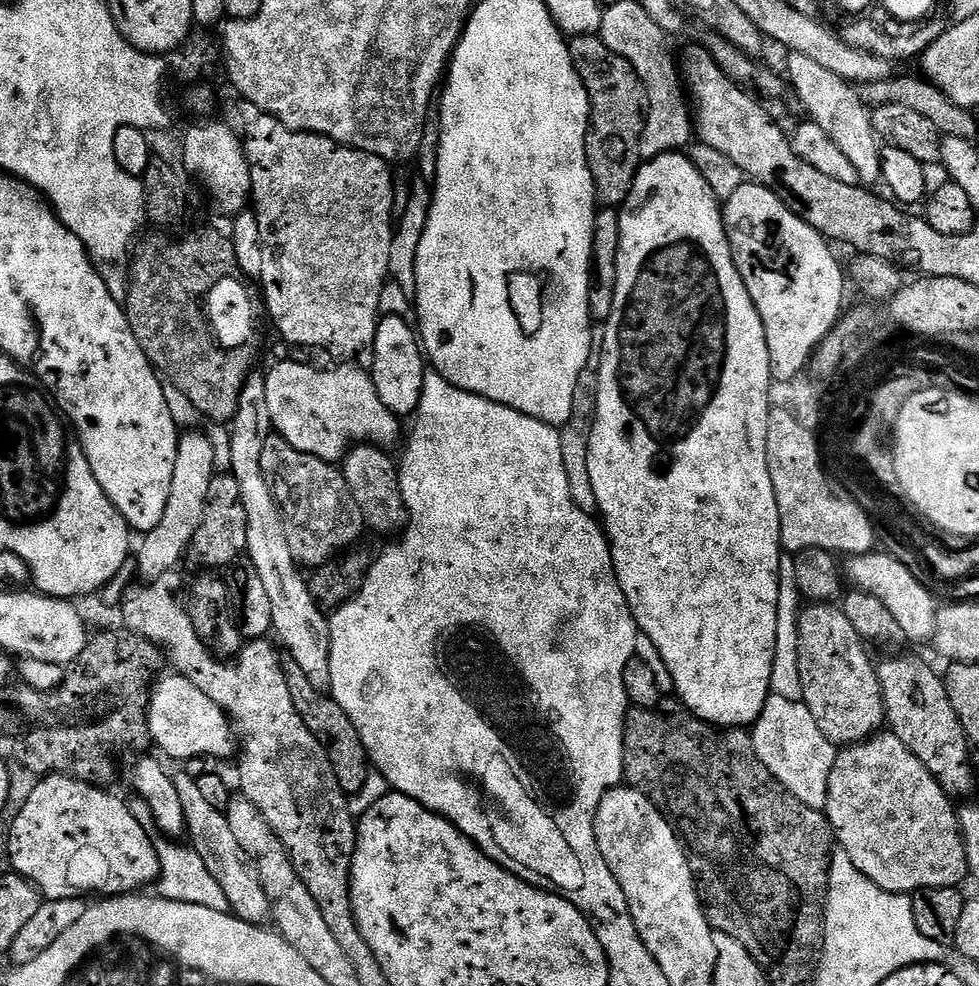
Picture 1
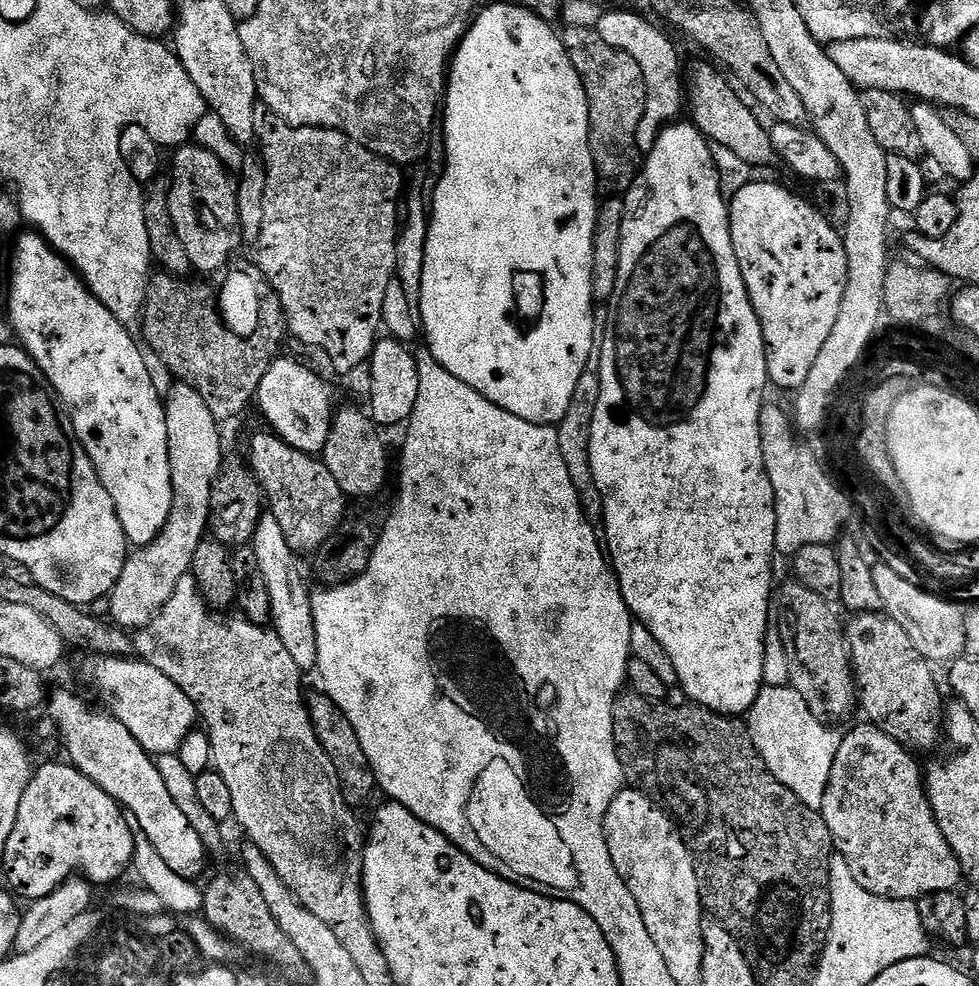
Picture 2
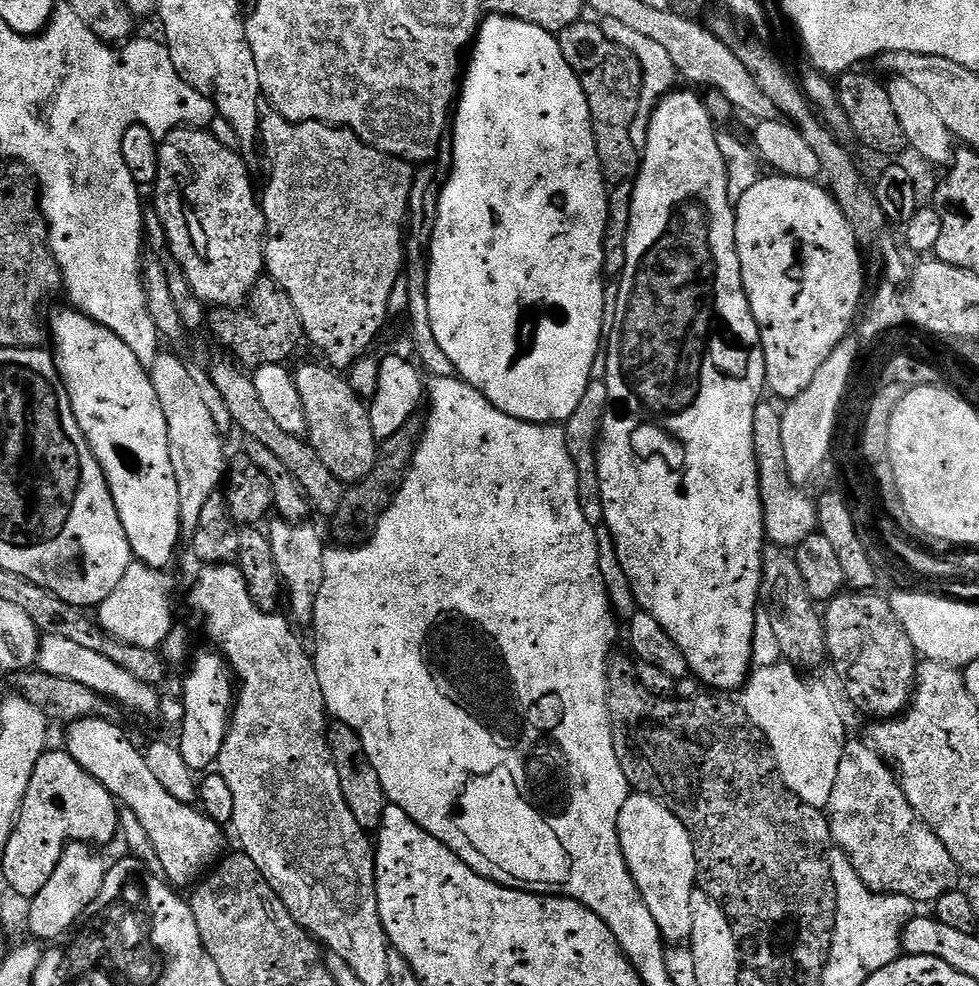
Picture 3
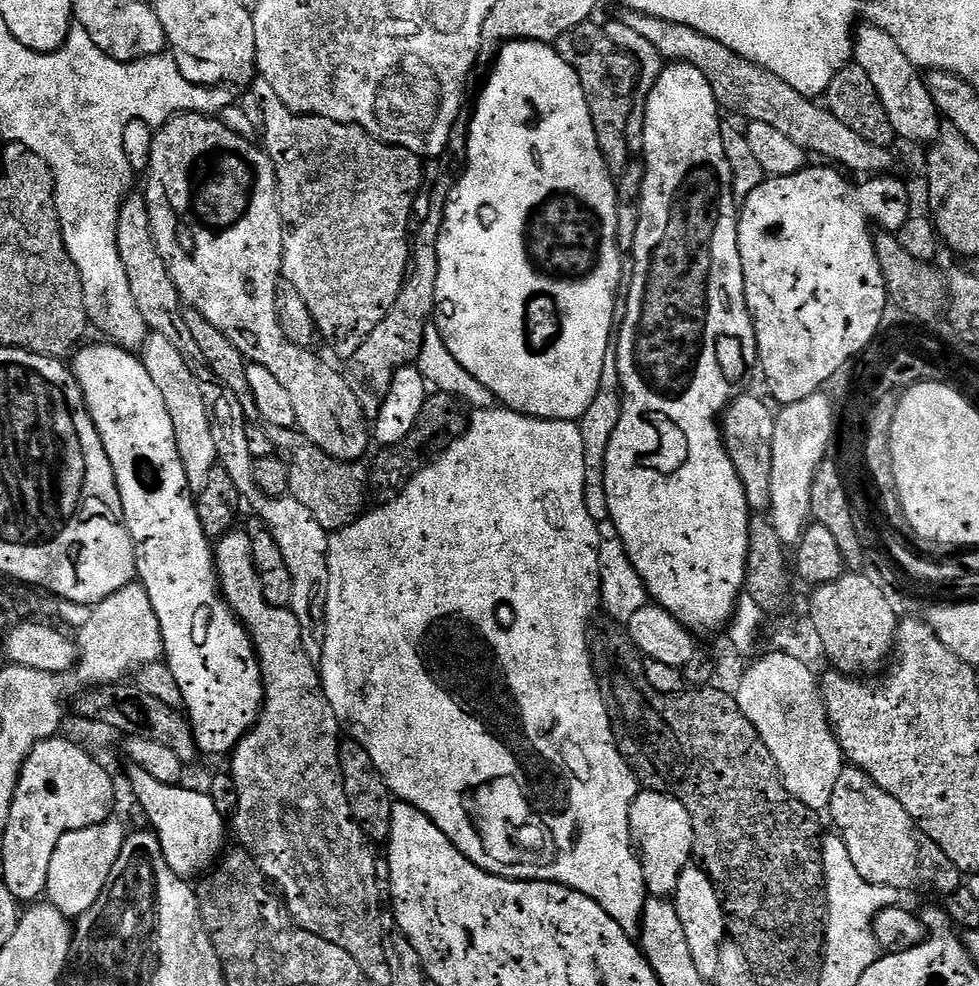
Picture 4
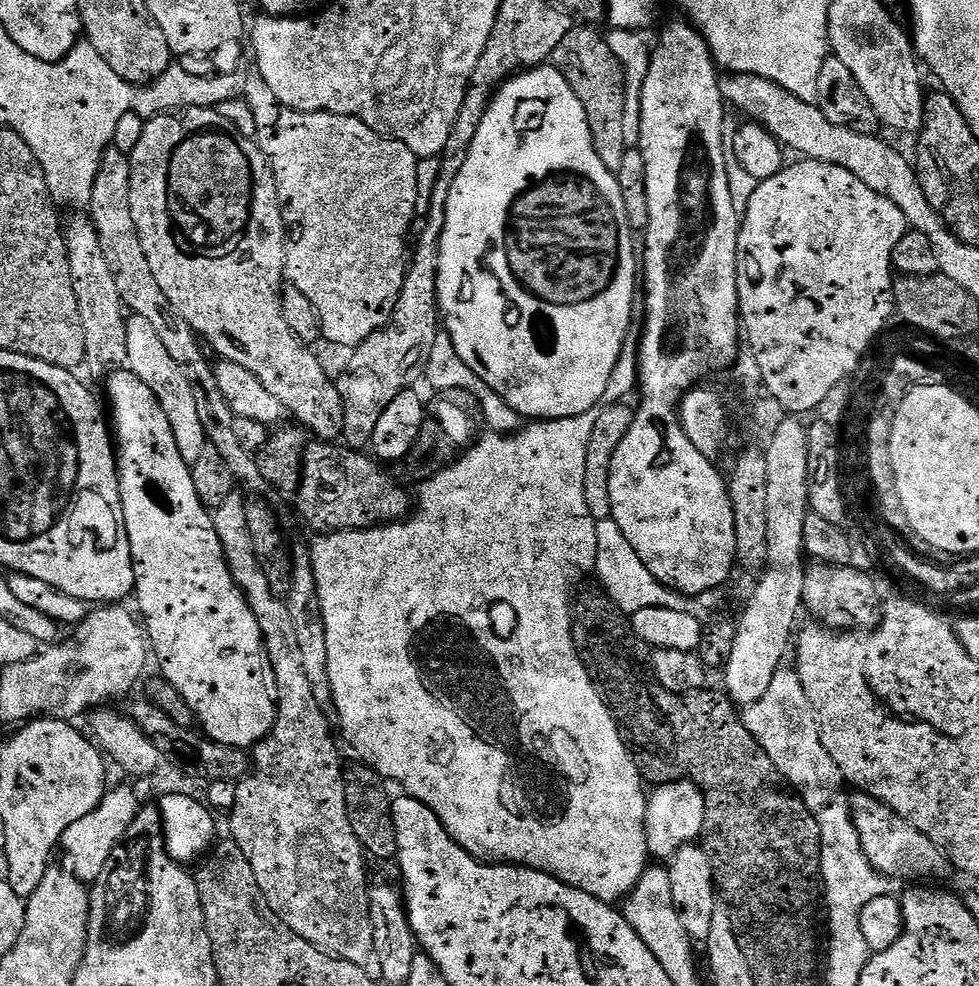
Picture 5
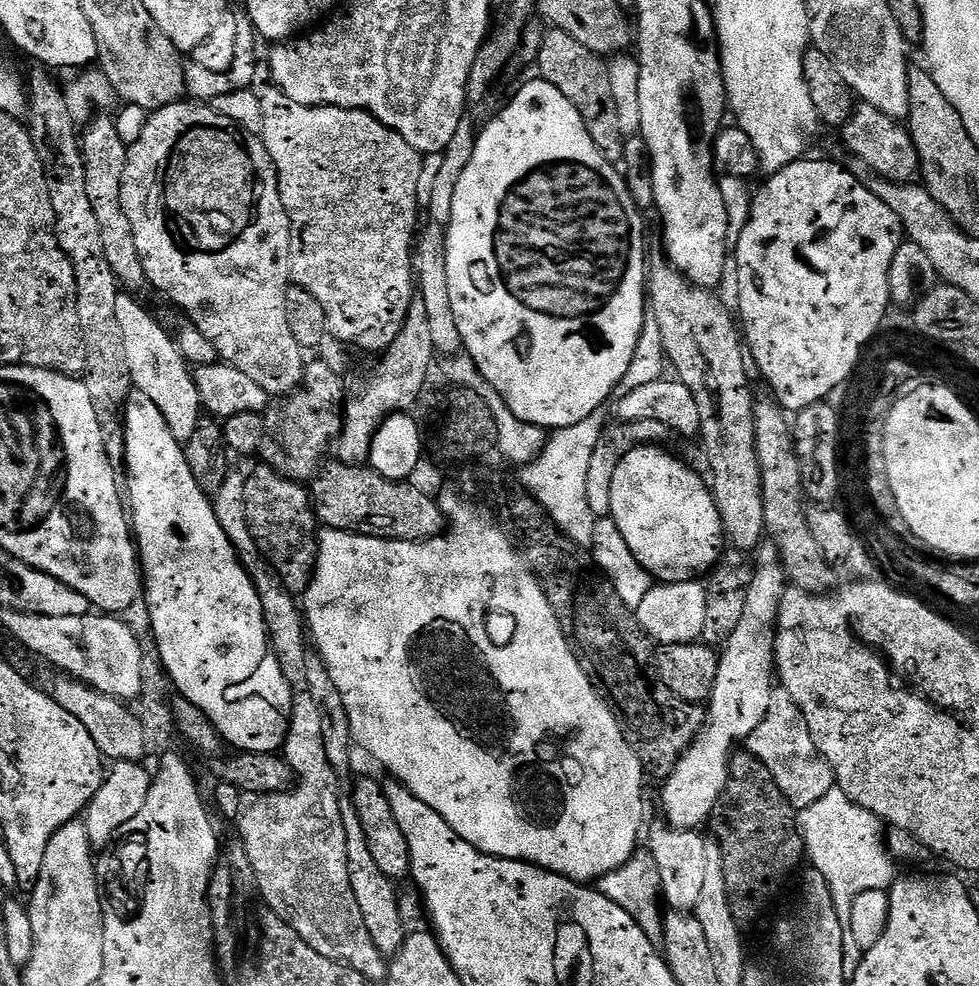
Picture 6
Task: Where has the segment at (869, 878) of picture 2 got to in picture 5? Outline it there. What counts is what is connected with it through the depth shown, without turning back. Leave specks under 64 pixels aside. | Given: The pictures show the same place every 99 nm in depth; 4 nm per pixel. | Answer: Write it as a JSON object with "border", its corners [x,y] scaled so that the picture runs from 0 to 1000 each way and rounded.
{"border":[[[882,801],[875,802],[873,806],[868,811],[872,842],[876,844],[876,854],[880,856],[880,862],[893,882],[915,895],[964,895],[960,892],[967,890],[970,877],[962,861],[954,858],[954,854],[950,854],[946,846],[925,834],[925,830],[913,826],[913,822],[909,822],[909,817],[905,817],[897,809]]]}

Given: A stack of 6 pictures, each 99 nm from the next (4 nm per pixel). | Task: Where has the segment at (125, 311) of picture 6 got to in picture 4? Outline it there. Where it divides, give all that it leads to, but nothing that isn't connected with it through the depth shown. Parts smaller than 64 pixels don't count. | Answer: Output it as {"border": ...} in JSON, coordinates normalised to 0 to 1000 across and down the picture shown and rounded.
{"border":[[[152,337],[141,360],[149,371],[157,391],[161,391],[165,404],[170,407],[170,416],[174,416],[174,428],[178,428],[178,444],[182,460],[186,465],[186,473],[190,477],[192,494],[202,497],[207,493],[215,477],[223,471],[219,456],[219,442],[215,440],[215,430],[204,389],[198,383],[198,379],[194,379],[194,371],[190,371],[186,359],[182,359],[182,355],[178,355],[177,349],[171,343],[165,343],[165,339]]]}

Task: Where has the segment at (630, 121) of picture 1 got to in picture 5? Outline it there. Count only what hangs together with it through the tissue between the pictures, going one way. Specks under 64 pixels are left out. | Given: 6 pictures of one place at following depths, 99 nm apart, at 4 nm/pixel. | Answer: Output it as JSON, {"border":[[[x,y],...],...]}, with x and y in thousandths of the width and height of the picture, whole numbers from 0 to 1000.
{"border":[[[586,26],[570,43],[570,51],[566,51],[563,64],[582,83],[582,91],[590,95],[594,108],[599,112],[599,124],[603,128],[603,140],[607,144],[607,152],[619,172],[629,174],[635,168],[635,156],[638,152],[637,145],[637,117],[644,108],[641,93],[637,90],[639,78],[637,69],[627,59],[620,40],[612,37],[605,26]]]}

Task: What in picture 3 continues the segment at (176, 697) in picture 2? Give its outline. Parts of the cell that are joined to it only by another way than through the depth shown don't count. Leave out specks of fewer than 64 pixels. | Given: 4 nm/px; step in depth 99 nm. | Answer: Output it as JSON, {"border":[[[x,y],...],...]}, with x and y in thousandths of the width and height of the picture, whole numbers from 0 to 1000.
{"border":[[[45,645],[41,650],[37,673],[40,681],[55,684],[59,688],[72,688],[72,692],[81,692],[83,696],[92,696],[92,700],[104,704],[124,719],[132,718],[143,726],[155,726],[163,718],[163,706],[159,703],[162,701],[156,695],[143,692],[137,684],[129,684],[125,675],[112,671],[112,667],[91,659],[89,655],[79,655],[67,647]]]}

